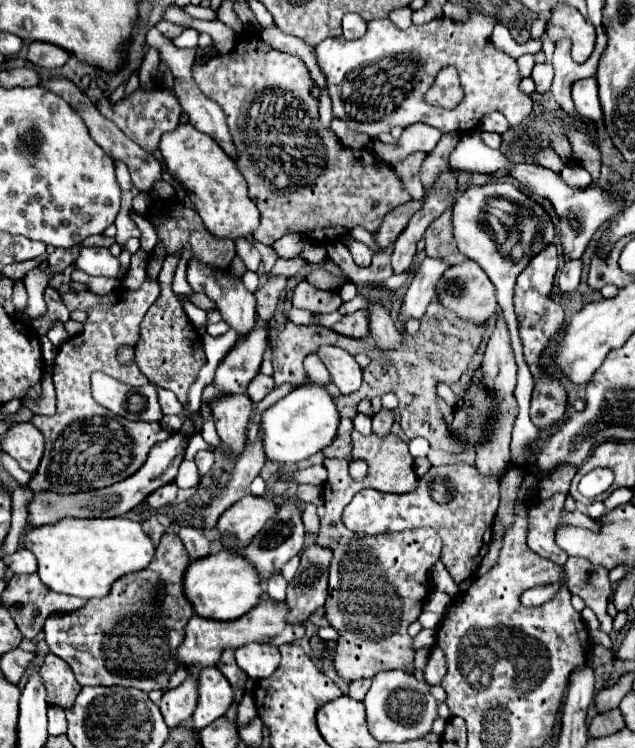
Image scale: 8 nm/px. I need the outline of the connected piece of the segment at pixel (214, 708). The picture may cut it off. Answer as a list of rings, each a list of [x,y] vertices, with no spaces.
[[[217,667],[199,673],[199,705],[193,713],[193,727],[205,729],[217,717],[223,717],[233,703],[233,689]]]

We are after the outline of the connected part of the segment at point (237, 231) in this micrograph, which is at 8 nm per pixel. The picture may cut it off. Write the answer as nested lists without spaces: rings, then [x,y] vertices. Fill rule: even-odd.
[[[189,123],[165,133],[159,143],[159,151],[165,159],[165,169],[179,181],[185,195],[195,205],[203,227],[215,239],[249,239],[259,227],[259,209],[247,195],[247,183],[239,175],[235,161],[205,133],[197,131]]]

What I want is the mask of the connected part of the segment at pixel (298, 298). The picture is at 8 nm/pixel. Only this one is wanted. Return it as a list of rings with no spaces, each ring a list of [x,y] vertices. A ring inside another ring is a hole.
[[[299,281],[293,293],[293,307],[307,309],[311,313],[331,313],[341,305],[341,297],[333,291],[321,291],[309,285],[307,281]]]

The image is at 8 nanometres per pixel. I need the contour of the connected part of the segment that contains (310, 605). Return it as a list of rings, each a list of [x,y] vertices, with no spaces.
[[[309,545],[303,553],[301,553],[301,565],[293,577],[293,581],[287,587],[287,623],[293,625],[301,625],[309,619],[311,613],[315,613],[319,607],[323,607],[325,599],[327,599],[327,577],[329,577],[329,563],[331,563],[331,551],[323,549],[319,545]]]

